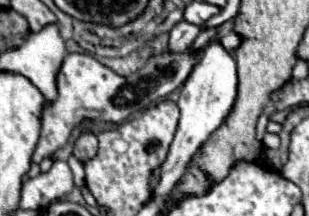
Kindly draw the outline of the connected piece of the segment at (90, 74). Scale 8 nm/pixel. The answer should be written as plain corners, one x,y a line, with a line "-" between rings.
164,51
158,55
152,55
142,69
132,73
128,79
114,73
110,67
98,63
92,55
86,53
68,53
62,69
58,73
58,99
44,107
42,115
42,133
40,141
34,149
32,161
40,163
44,157
54,155
56,149
64,147
70,131
74,125
78,125
84,119
100,119
100,121
124,121
132,113
148,107
150,103
158,101
160,97
166,97
174,89
178,89
194,69
198,59
198,51

